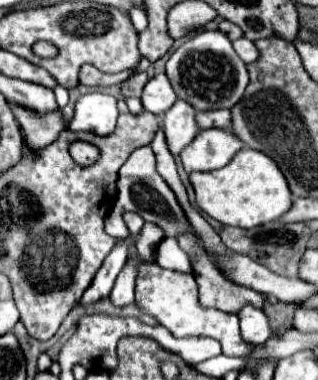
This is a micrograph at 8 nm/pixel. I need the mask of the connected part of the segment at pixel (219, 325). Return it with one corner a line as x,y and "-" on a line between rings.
140,265
138,279
136,279
136,303
156,317
164,327
170,329
174,337
190,337
190,335
208,335
220,341
222,353
232,357
246,357
254,345
248,345
240,337
238,317
212,309
202,307
196,295
196,279
192,273
178,273
162,269
160,265

